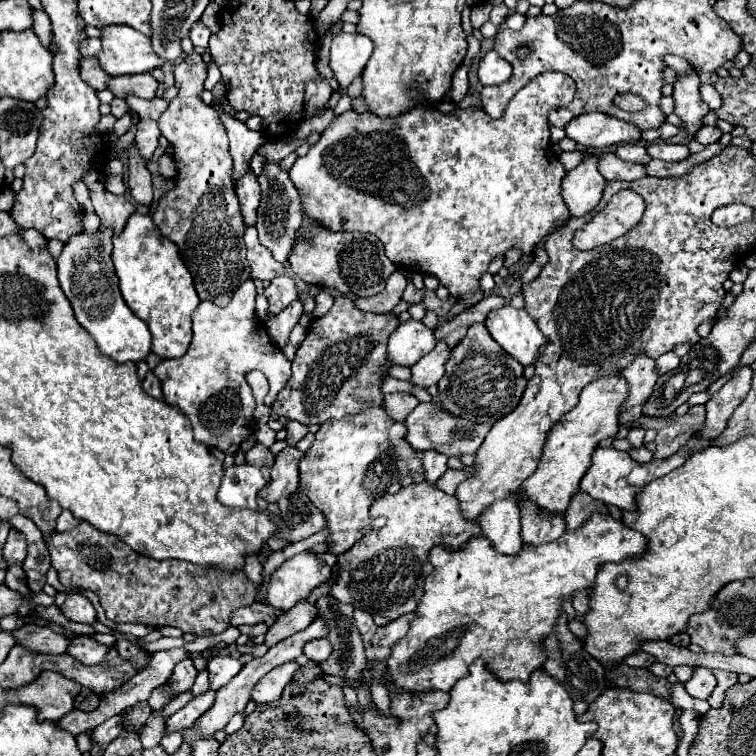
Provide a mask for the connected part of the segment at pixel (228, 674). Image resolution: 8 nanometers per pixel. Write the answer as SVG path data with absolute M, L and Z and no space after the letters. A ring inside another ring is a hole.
M217 656L209 660L209 690L219 690L225 686L233 676L239 674L241 662L233 656Z

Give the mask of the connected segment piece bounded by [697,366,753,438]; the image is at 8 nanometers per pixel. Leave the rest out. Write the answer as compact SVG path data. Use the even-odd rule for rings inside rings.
M737 366L733 370L733 376L725 382L725 386L713 394L713 398L705 404L707 406L707 428L697 435L701 438L713 438L727 428L727 420L731 418L731 412L743 402L743 398L749 392L753 370L751 366Z

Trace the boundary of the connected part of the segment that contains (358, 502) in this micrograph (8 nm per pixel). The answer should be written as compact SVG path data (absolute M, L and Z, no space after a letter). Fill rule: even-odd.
M369 408L363 414L355 416L345 416L339 422L327 420L319 432L315 434L313 446L305 452L305 458L299 464L301 470L301 492L309 496L309 500L323 512L327 520L327 546L329 552L341 554L347 552L353 544L357 544L363 536L363 528L367 528L369 522L369 506L387 492L387 488L395 482L399 482L401 476L411 476L415 472L423 474L421 458L417 452L407 444L405 440L405 424L393 422L387 414L385 408Z

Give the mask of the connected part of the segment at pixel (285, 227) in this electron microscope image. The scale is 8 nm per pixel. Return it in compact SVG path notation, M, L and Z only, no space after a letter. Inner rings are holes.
M265 164L259 176L261 184L261 206L257 212L257 232L259 242L273 254L275 260L287 262L287 254L295 242L295 230L301 226L301 200L297 188L289 180L289 174L279 168L279 164Z

